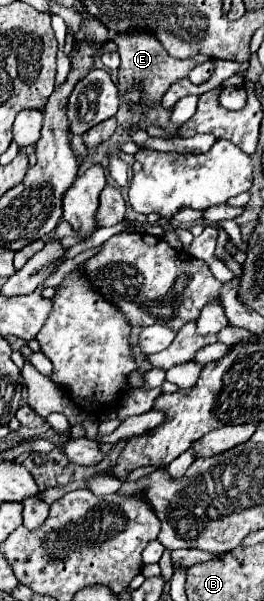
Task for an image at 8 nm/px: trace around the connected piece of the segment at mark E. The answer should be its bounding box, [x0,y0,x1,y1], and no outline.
[116,31,206,103]

